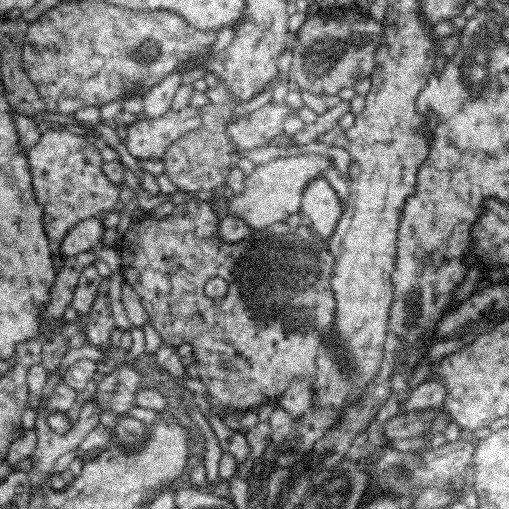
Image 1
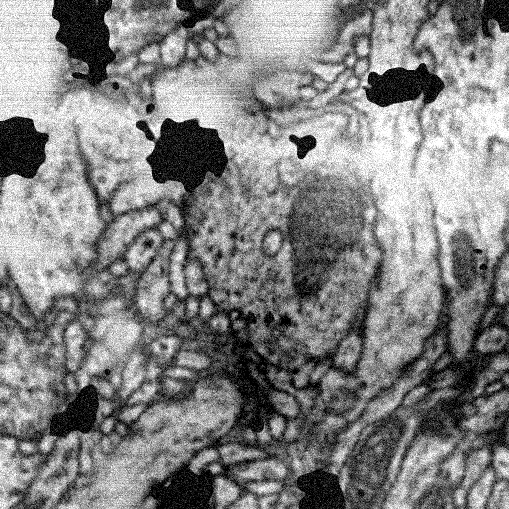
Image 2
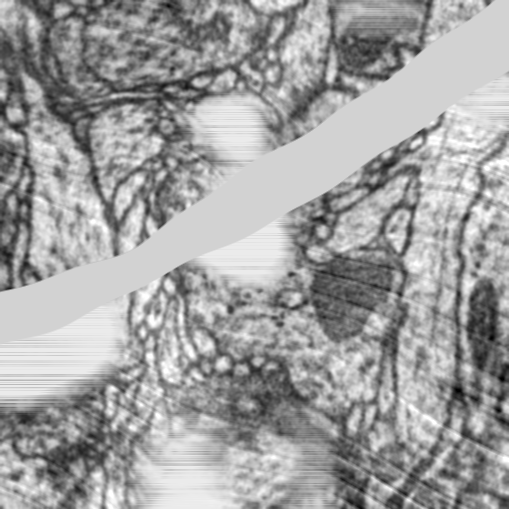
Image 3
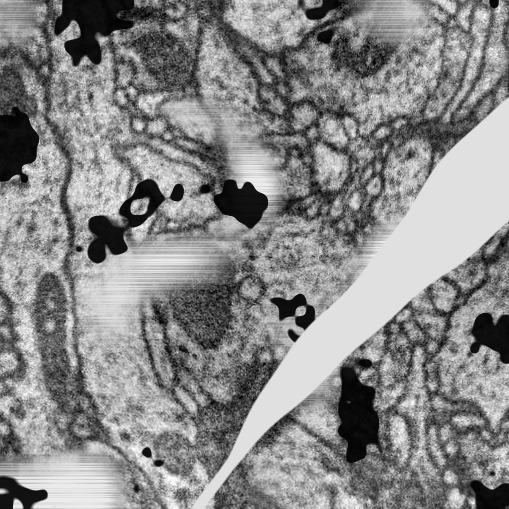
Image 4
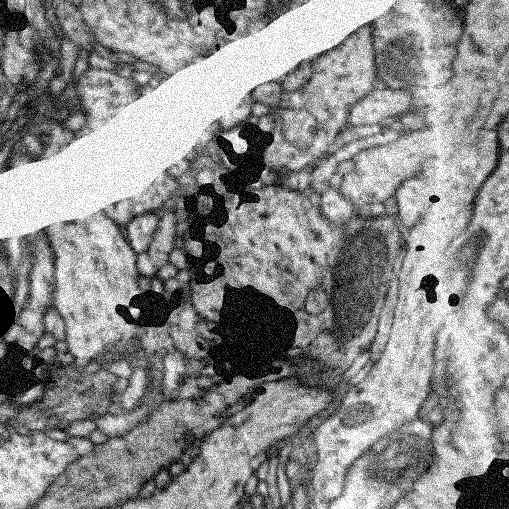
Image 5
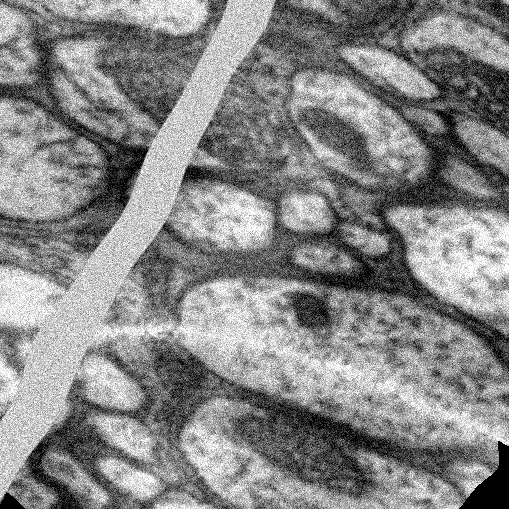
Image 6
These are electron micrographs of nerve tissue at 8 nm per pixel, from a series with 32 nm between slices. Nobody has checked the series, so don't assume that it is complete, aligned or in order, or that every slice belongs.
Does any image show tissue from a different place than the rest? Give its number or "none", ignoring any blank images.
6

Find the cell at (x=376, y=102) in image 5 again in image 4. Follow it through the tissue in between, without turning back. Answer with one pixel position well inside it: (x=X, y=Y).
(x=186, y=114)

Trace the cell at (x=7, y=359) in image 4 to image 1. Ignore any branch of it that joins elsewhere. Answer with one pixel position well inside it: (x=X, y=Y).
(x=430, y=394)

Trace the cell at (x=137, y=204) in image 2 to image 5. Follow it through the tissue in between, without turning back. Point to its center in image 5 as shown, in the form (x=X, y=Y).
(x=141, y=232)

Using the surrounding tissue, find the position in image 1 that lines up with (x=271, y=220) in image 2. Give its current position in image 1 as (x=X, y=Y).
(x=211, y=268)

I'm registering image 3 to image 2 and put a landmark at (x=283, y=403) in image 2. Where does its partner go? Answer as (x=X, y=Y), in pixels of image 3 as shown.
(x=337, y=461)

